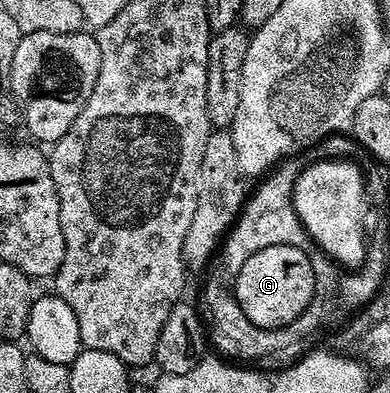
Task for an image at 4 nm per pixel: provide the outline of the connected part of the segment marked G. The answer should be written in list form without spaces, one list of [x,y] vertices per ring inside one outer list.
[[[280,241],[260,247],[248,255],[231,288],[231,294],[243,309],[247,321],[263,329],[275,329],[295,321],[318,291],[317,273],[309,254],[295,245]]]

